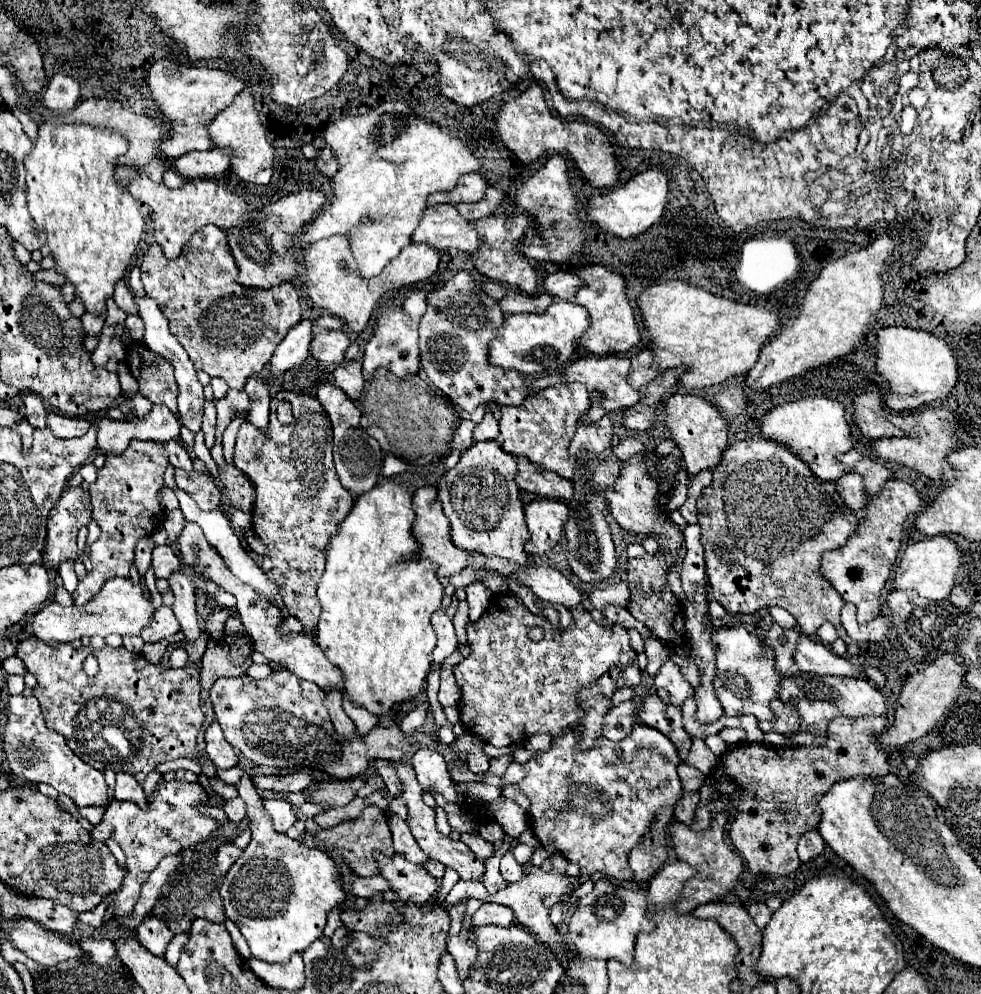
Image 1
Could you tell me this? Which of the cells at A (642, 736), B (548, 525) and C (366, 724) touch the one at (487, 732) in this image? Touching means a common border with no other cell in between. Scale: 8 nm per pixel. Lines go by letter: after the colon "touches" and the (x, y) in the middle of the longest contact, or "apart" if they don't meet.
A: touches (564, 731)
B: apart
C: apart

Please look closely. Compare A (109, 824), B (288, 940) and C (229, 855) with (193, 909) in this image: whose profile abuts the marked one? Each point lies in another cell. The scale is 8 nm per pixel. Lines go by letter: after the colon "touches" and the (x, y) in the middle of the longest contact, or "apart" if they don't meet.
A: touches (189, 846)
B: touches (221, 898)
C: touches (216, 863)

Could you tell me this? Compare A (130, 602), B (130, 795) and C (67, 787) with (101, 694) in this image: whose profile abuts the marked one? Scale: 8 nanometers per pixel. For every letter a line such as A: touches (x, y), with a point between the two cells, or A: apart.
A: touches (44, 641)
B: touches (131, 775)
C: touches (63, 737)

